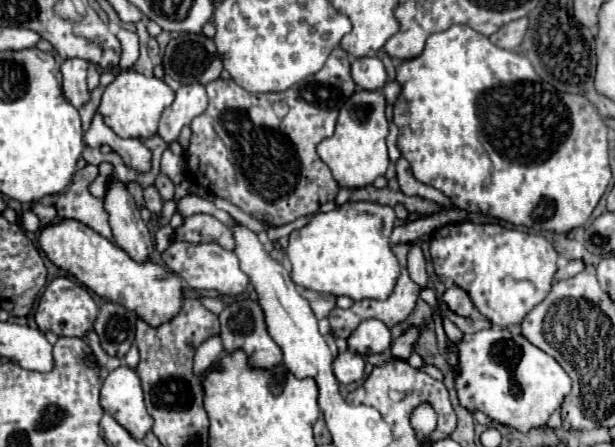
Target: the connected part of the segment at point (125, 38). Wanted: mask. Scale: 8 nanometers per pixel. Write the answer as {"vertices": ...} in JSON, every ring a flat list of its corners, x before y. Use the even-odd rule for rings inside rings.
{"vertices":[[126,29,118,31,118,39,122,43,122,59,120,59,120,67,122,69,130,69,136,59,138,59,138,35]]}

